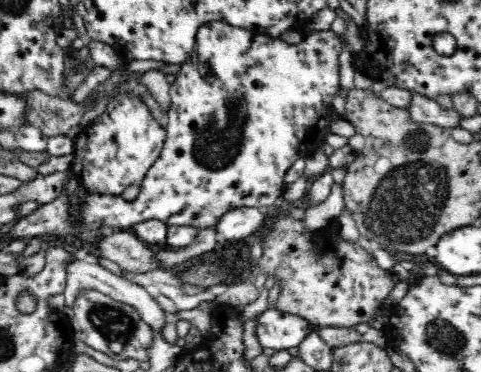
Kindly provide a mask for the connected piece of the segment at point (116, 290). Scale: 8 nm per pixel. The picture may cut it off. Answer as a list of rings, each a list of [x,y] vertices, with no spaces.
[[[94,259],[88,260],[74,260],[67,265],[67,283],[63,294],[65,295],[66,307],[72,307],[74,300],[82,293],[82,289],[93,289],[99,292],[105,293],[122,303],[132,305],[138,310],[138,313],[142,316],[142,319],[150,325],[153,331],[160,331],[164,327],[164,311],[158,306],[158,302],[154,300],[146,289],[139,284],[132,283],[126,278],[120,278],[114,275],[114,273],[106,270]]]

